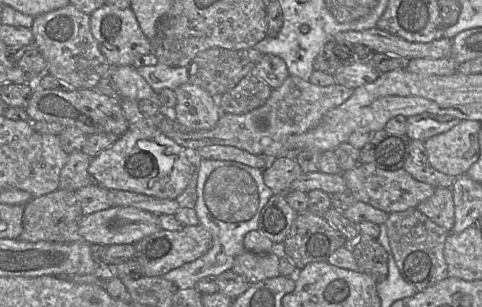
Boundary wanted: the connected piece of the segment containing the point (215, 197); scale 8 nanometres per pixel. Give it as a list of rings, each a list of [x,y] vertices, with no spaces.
[[[198,159],[195,211],[199,224],[211,233],[213,245],[196,260],[169,271],[163,277],[179,289],[188,289],[195,287],[201,278],[217,277],[231,269],[235,257],[245,251],[245,235],[258,230],[262,209],[273,194],[274,191],[264,182],[263,169],[235,161]]]

